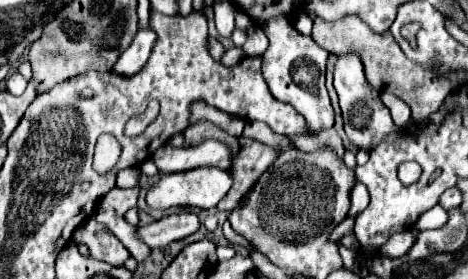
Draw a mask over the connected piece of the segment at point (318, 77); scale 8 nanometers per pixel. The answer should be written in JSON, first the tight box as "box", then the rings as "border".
{"box":[263,18,335,134],"border":[[[287,18],[271,20],[263,26],[263,30],[269,38],[269,48],[263,52],[263,76],[271,94],[281,102],[291,104],[305,118],[309,134],[329,130],[335,124],[335,112],[325,88],[329,52],[317,46],[311,36],[299,34],[295,26],[287,22]]]}

